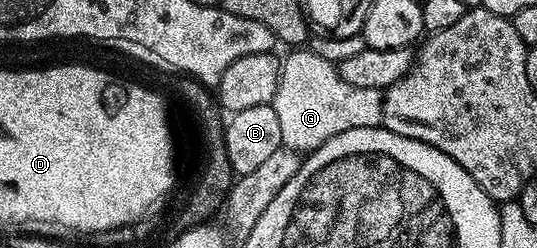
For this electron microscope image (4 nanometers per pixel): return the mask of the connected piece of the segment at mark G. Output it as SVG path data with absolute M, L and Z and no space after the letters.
M294 47L285 58L281 58L282 70L278 76L276 95L272 102L280 123L280 135L283 146L294 150L299 155L311 153L320 147L332 135L340 135L340 131L348 131L352 127L379 127L382 125L382 95L383 90L372 87L351 87L340 79L338 66L328 59L320 59L308 47Z

